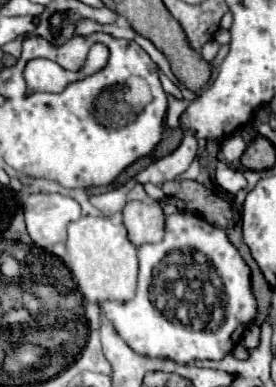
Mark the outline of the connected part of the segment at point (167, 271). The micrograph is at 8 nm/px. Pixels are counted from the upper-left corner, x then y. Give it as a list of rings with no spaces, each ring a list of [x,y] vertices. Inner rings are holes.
[[[190,211],[168,215],[166,217],[164,239],[160,243],[142,245],[138,249],[138,259],[140,259],[140,273],[138,273],[136,297],[132,301],[124,301],[124,303],[118,303],[118,301],[104,301],[102,303],[102,309],[104,309],[106,317],[112,321],[116,333],[128,343],[128,347],[138,355],[166,357],[166,359],[172,359],[176,363],[190,363],[190,361],[196,361],[196,359],[224,359],[228,353],[232,353],[232,349],[242,339],[244,329],[250,323],[254,323],[254,319],[256,319],[258,301],[256,301],[254,289],[252,289],[252,271],[250,271],[248,263],[240,257],[236,247],[228,241],[226,231],[206,223],[202,217],[198,217]],[[174,251],[178,251],[178,253],[180,251],[198,251],[200,255],[206,257],[206,269],[198,269],[198,277],[194,277],[194,281],[192,281],[190,275],[188,275],[190,281],[186,281],[186,265],[176,265],[176,283],[186,285],[186,287],[176,287],[176,283],[174,283],[174,263],[160,265]],[[150,287],[152,287],[154,297],[162,295],[168,301],[168,305],[176,305],[176,295],[180,295],[178,307],[172,309],[172,315],[166,315],[164,311],[160,311],[152,303]]]

